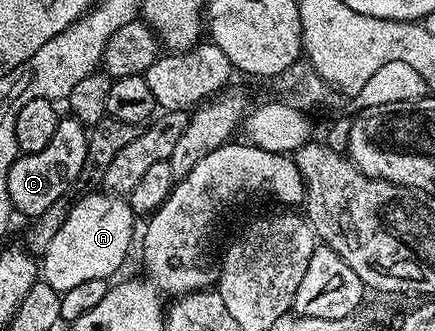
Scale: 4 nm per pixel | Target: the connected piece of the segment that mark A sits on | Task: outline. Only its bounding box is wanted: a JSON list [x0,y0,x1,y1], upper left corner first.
[41,190,137,292]

